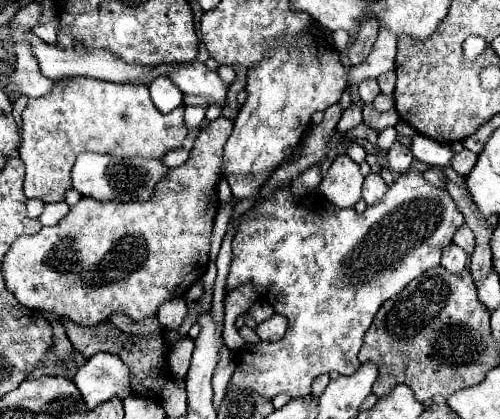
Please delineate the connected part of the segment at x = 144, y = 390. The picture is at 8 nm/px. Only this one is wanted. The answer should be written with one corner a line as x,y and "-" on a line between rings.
62,319
66,333
74,345
74,349
78,353
82,353
84,357
94,357
96,353
112,353
118,355
128,367
130,367
130,386
132,393
144,399
156,399
160,401
162,397
162,389
164,383
172,377
168,363
166,363
166,349
164,349
164,335
162,333
154,333
152,337
136,337
136,335
126,335
120,329
116,329
110,321
92,325
92,327
82,327
76,325
68,319

